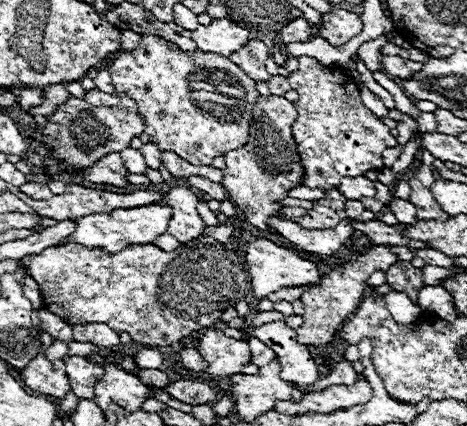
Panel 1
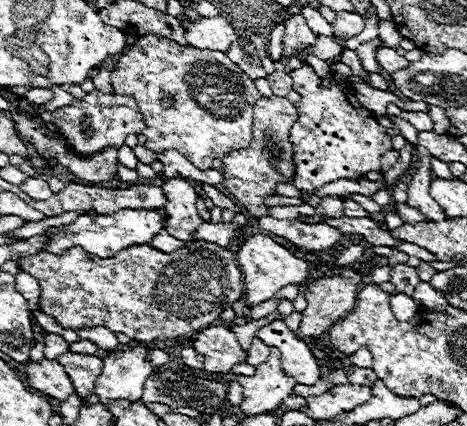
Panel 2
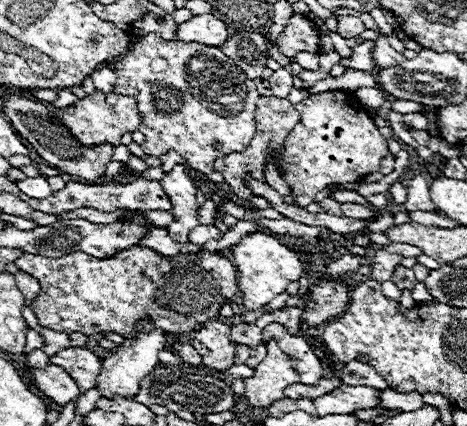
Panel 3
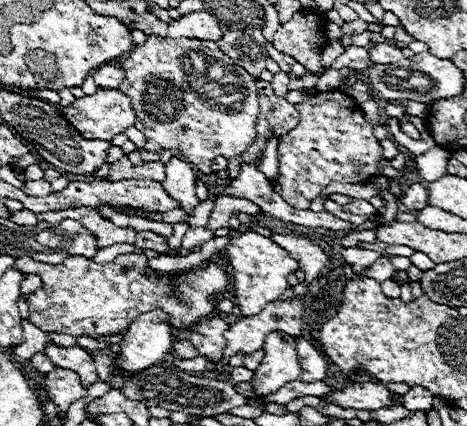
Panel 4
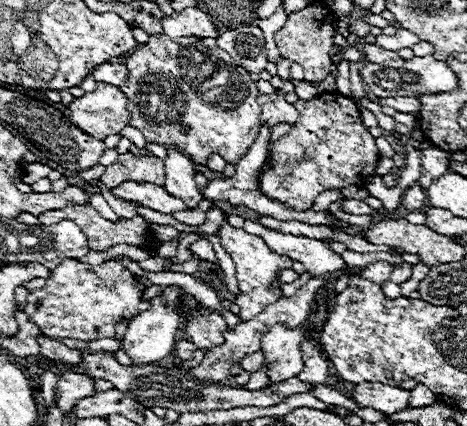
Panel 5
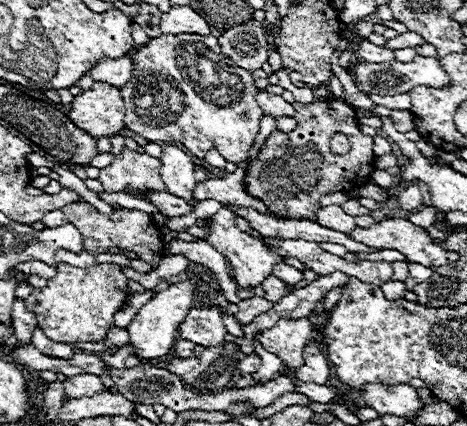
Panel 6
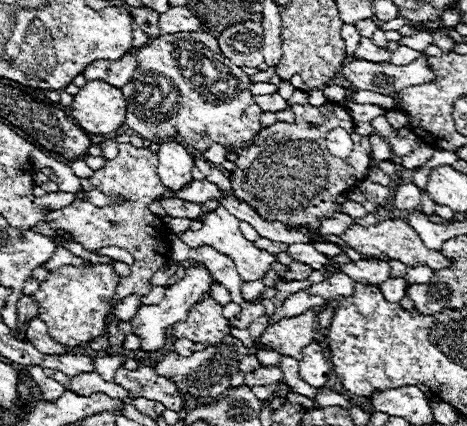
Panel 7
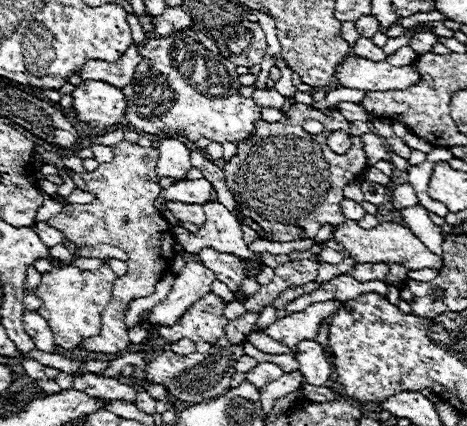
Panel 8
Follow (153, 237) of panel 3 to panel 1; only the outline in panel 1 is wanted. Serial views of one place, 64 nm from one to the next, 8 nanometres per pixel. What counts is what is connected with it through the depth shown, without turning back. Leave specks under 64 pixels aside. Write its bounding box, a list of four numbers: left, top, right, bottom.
[154,232,180,252]

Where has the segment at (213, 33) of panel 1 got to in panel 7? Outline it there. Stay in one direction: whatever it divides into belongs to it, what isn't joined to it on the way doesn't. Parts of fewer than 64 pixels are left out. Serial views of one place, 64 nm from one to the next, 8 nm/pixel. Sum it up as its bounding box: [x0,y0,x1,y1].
[160,6,202,34]

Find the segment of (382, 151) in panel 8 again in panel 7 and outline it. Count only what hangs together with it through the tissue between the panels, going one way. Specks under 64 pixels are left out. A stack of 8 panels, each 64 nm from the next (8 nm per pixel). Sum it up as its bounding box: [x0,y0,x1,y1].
[370,134,392,166]

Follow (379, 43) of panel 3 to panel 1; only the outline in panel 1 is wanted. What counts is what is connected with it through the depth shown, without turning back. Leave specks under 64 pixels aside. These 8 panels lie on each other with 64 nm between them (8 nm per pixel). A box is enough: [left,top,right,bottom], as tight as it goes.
[380,56,422,80]

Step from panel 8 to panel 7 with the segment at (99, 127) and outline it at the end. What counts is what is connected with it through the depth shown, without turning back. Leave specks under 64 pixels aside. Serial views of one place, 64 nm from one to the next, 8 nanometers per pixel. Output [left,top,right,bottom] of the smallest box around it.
[70,80,126,134]

